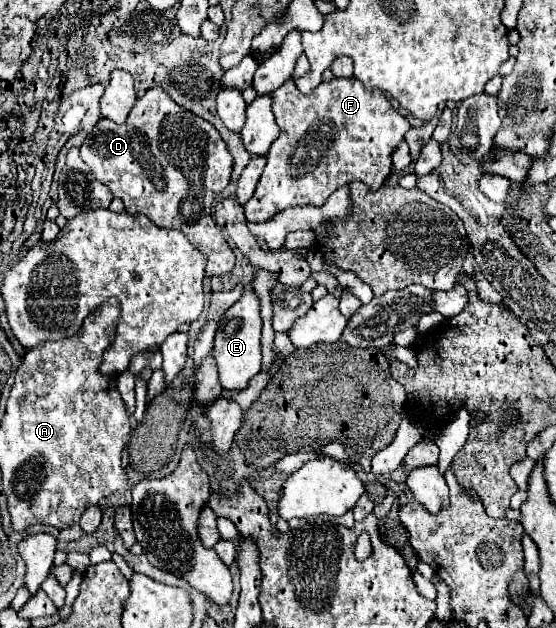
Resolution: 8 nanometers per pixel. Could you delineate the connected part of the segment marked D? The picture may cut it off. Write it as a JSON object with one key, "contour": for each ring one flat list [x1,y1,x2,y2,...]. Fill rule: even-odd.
{"contour":[[148,89,132,107,128,119,118,125,110,119,100,119,94,131,86,137,80,147,82,161,92,169,92,175,106,185,114,197,124,201,128,213,142,213,152,223,162,229,178,229,186,235,186,239,196,245,196,249,206,255,206,275,226,275,234,269,234,251,226,243,222,231,216,227,212,219,212,203,214,197,228,185,232,171,232,155,216,131,216,127,202,117,186,111,178,103,170,99,170,95,160,89]]}

